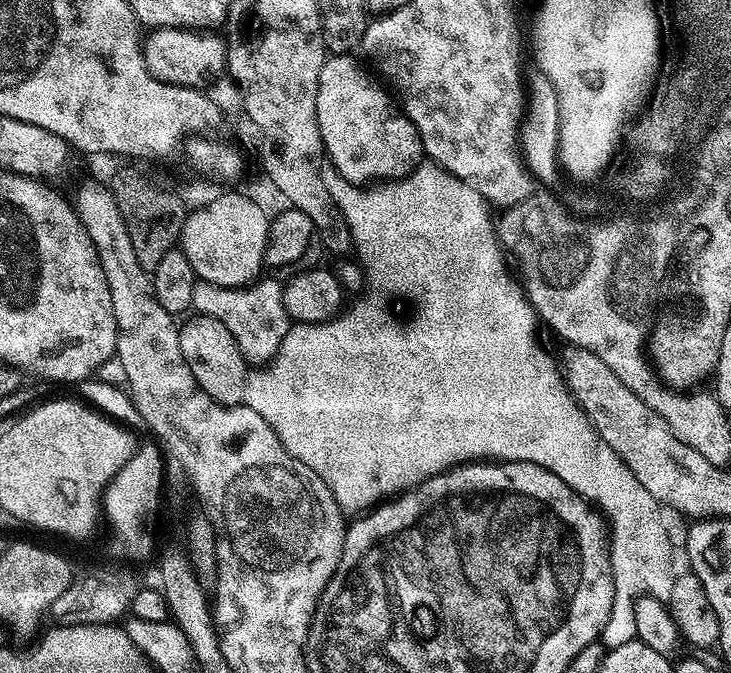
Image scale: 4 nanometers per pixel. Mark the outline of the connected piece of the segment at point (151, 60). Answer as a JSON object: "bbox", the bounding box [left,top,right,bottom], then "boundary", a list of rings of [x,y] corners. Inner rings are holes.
{"bbox":[143,28,228,89],"boundary":[[[153,28],[143,37],[144,61],[154,78],[167,84],[207,89],[228,67],[228,45],[223,35],[195,28]]]}

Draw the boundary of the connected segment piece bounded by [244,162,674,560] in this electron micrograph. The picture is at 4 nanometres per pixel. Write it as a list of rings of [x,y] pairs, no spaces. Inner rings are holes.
[[[331,162],[320,164],[320,177],[326,190],[330,190],[334,202],[348,220],[352,241],[357,254],[359,252],[364,262],[365,270],[376,272],[368,276],[368,296],[362,297],[353,308],[345,307],[339,316],[325,324],[293,323],[275,358],[267,366],[249,375],[244,403],[250,410],[262,414],[266,422],[270,422],[282,446],[286,446],[286,450],[294,454],[298,462],[310,466],[310,470],[314,470],[314,474],[318,474],[322,482],[326,482],[338,506],[348,514],[361,513],[385,496],[415,488],[431,476],[475,458],[491,458],[496,462],[521,460],[537,464],[550,470],[550,474],[562,478],[562,482],[570,486],[570,490],[574,490],[583,500],[599,509],[607,521],[608,531],[616,528],[616,548],[608,545],[608,552],[616,552],[616,560],[668,560],[668,545],[674,540],[664,525],[665,513],[662,511],[662,505],[656,501],[654,494],[650,494],[650,490],[646,490],[646,486],[642,486],[642,482],[638,482],[638,478],[634,478],[630,466],[626,466],[626,462],[622,462],[622,458],[618,458],[618,454],[614,454],[614,450],[610,450],[606,442],[597,438],[594,426],[586,418],[576,399],[568,393],[568,385],[564,383],[553,354],[551,356],[540,345],[540,340],[536,337],[537,321],[528,320],[524,328],[516,328],[520,320],[512,316],[512,291],[515,288],[517,291],[518,284],[514,278],[512,281],[504,266],[506,256],[500,241],[496,238],[494,216],[488,213],[488,201],[465,180],[459,180],[454,174],[431,162],[421,162],[408,176],[381,186],[363,188],[352,184],[336,173],[336,167]]]

